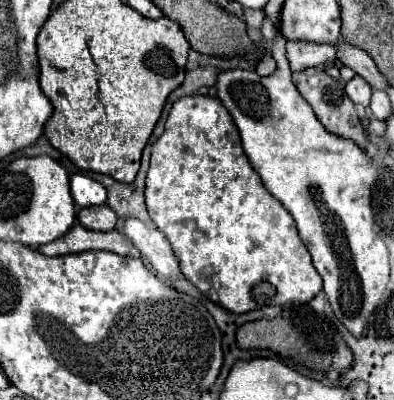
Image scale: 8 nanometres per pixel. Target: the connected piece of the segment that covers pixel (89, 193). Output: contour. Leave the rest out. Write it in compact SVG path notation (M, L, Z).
M74 174L70 178L70 190L72 198L78 206L98 206L106 202L106 190L100 182L84 176L84 174Z

